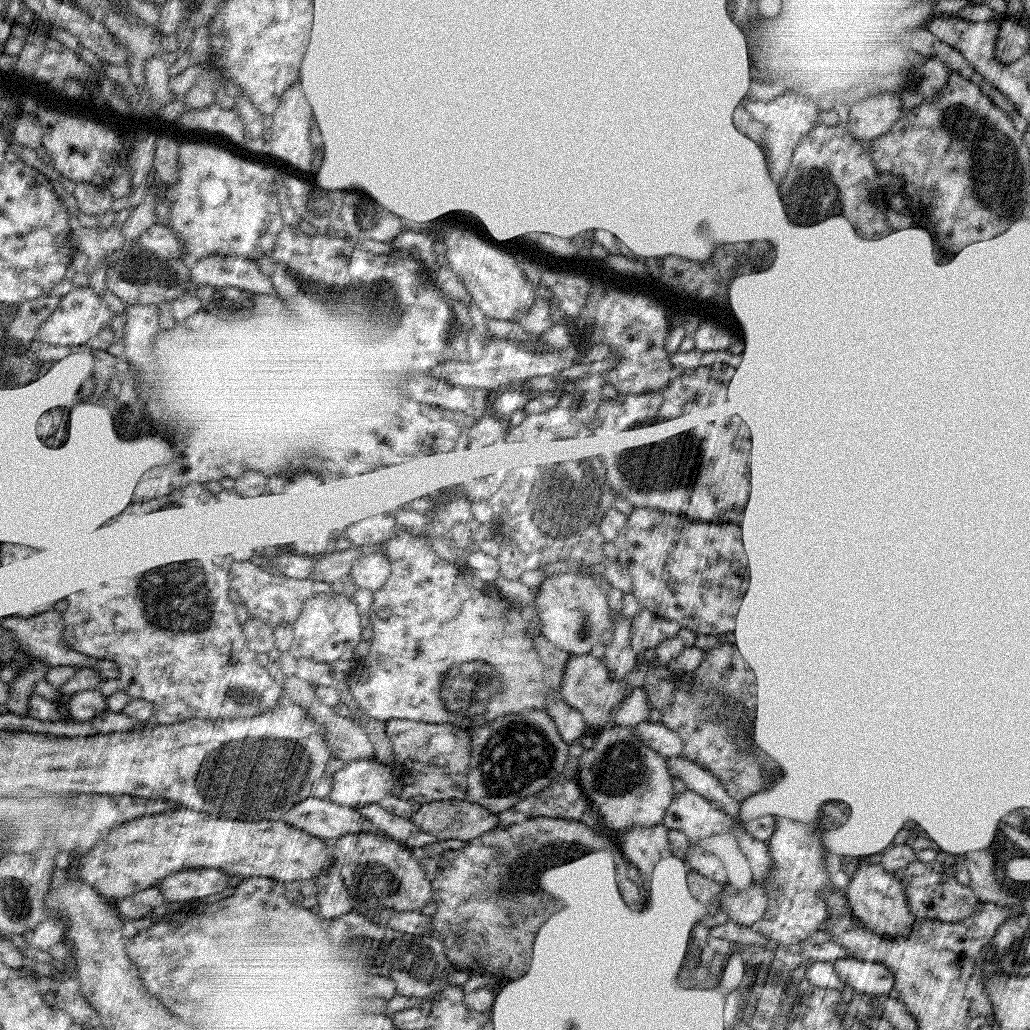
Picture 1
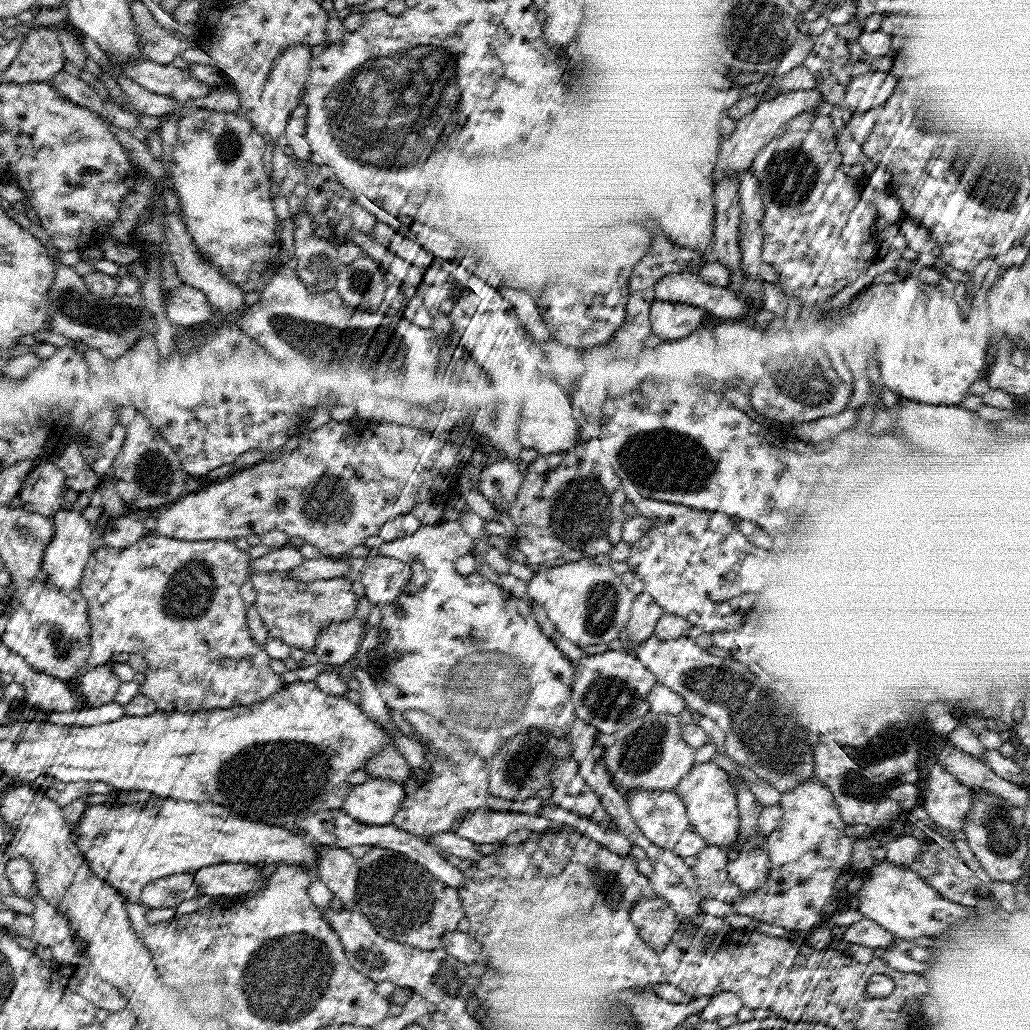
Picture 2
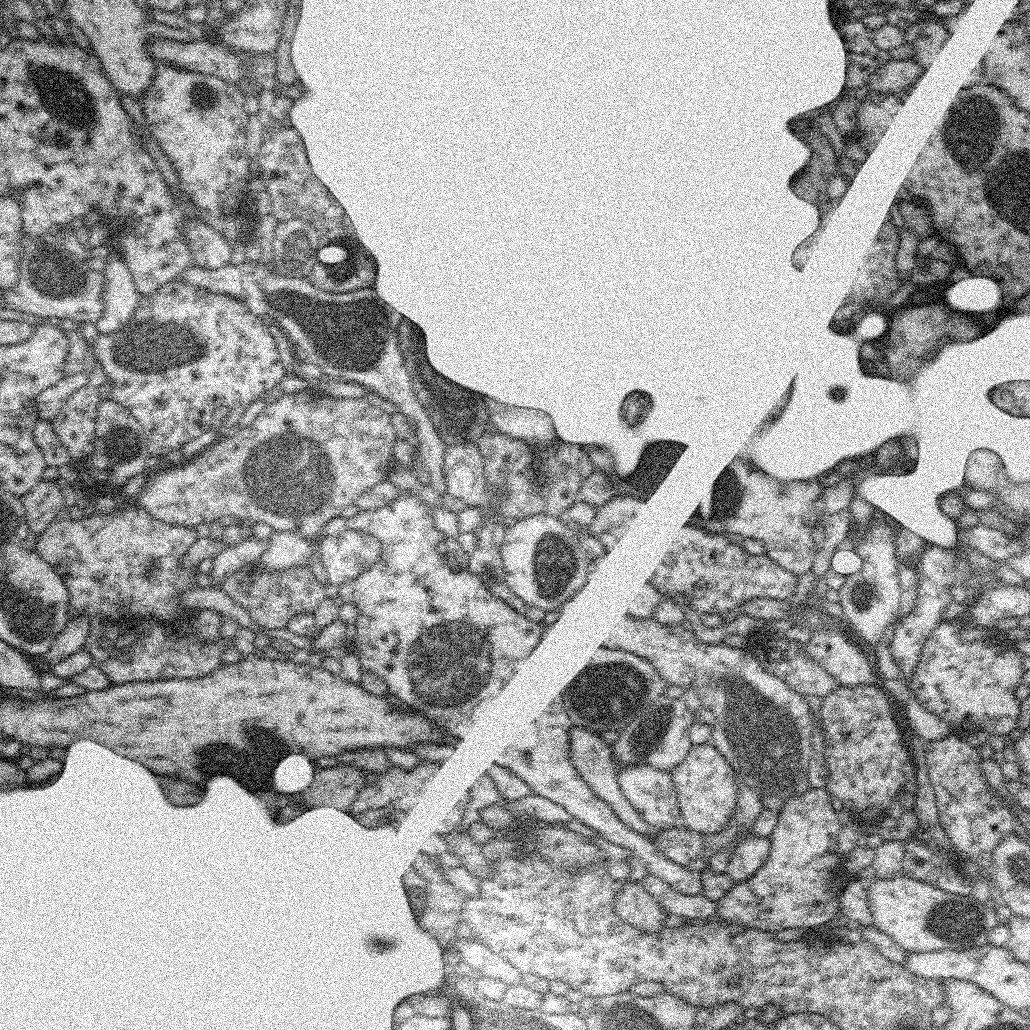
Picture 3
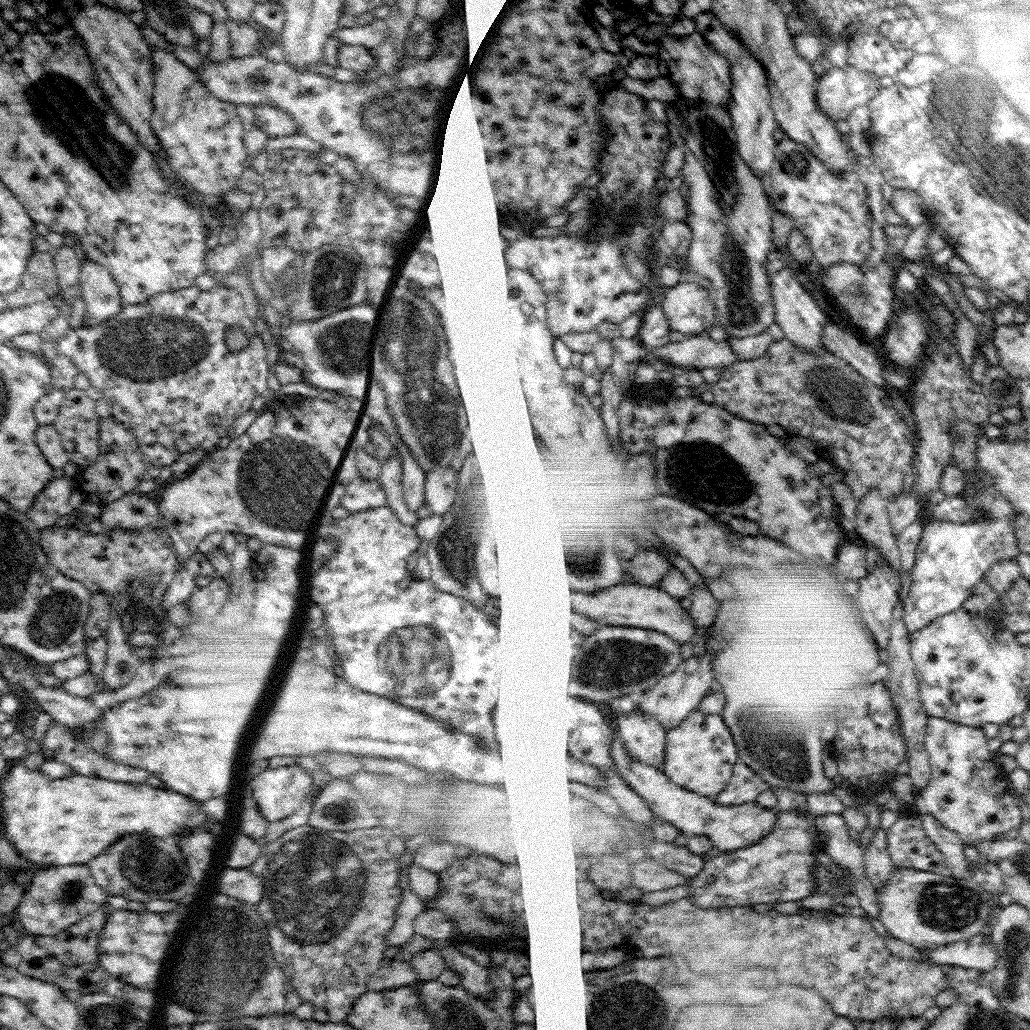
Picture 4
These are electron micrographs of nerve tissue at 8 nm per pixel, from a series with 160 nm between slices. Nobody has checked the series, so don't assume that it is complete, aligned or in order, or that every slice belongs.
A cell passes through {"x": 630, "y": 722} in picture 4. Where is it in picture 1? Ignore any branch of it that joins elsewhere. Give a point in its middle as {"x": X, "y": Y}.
{"x": 648, "y": 850}

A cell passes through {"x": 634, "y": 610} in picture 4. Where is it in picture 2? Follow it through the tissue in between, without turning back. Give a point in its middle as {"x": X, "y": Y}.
{"x": 764, "y": 730}

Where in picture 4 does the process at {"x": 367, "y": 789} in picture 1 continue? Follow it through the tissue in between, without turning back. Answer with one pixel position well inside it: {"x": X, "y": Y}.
{"x": 279, "y": 793}

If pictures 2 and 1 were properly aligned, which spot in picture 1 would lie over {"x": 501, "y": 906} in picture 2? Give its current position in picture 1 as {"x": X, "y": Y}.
{"x": 479, "y": 895}

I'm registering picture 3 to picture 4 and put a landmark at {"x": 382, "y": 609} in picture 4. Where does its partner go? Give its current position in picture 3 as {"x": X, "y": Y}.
{"x": 416, "y": 607}

